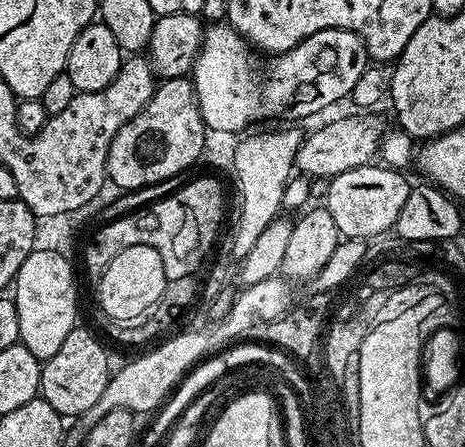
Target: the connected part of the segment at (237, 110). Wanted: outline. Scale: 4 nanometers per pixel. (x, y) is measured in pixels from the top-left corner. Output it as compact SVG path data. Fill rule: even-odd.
M229 23L222 25L205 26L202 35L202 46L198 57L194 60L192 80L194 82L194 94L200 107L200 115L204 119L207 130L215 134L230 131L241 134L249 130L249 125L262 121L268 117L287 117L287 122L301 122L301 117L310 117L337 101L346 101L350 96L352 87L356 87L356 79L364 75L368 67L366 44L352 31L343 29L325 29L316 31L316 35L304 38L296 47L292 47L287 53L277 54L274 61L267 69L262 69L258 62L259 54L252 48L250 42L240 36Z

